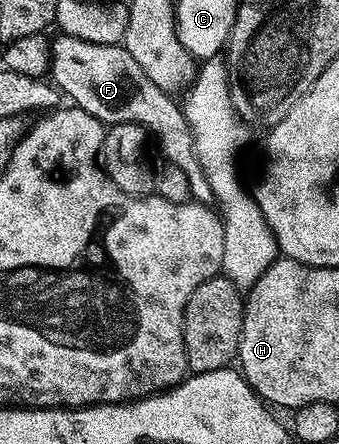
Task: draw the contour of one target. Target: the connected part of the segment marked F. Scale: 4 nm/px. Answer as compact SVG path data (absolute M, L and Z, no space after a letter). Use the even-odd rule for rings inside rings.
M59 33L57 37L58 39L50 42L48 74L53 85L65 97L67 94L73 105L88 112L88 116L96 116L96 120L107 127L125 122L143 126L152 135L153 141L154 138L158 141L158 146L166 157L165 161L180 168L184 176L188 176L191 199L203 204L213 203L214 192L208 176L198 163L192 128L188 128L188 120L181 105L171 95L156 88L156 84L152 84L148 76L144 76L144 68L140 68L140 64L132 60L125 45L92 44L88 40L63 33Z

